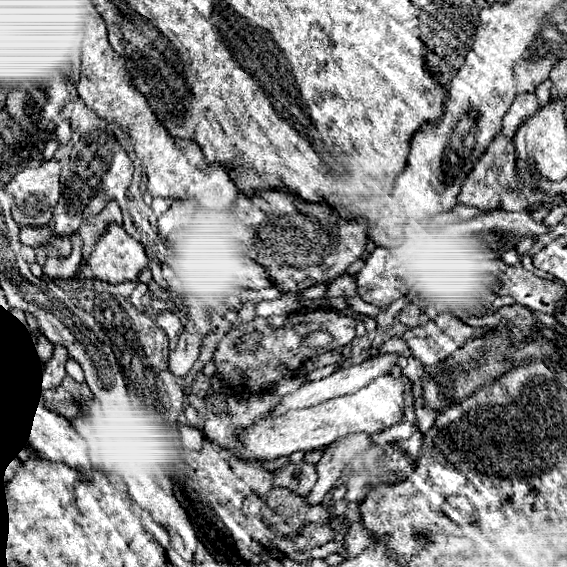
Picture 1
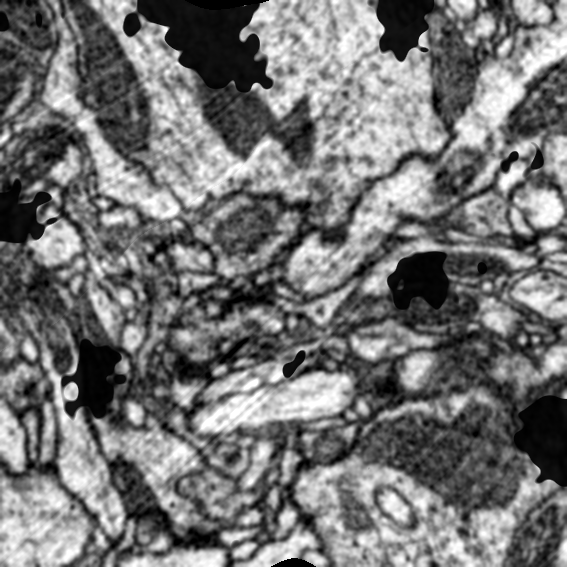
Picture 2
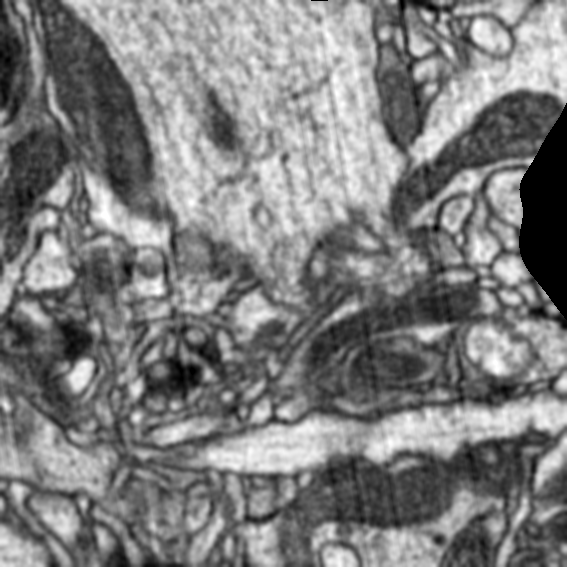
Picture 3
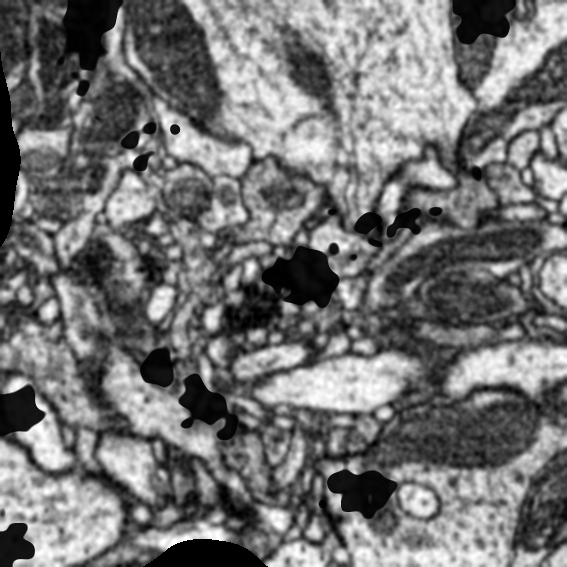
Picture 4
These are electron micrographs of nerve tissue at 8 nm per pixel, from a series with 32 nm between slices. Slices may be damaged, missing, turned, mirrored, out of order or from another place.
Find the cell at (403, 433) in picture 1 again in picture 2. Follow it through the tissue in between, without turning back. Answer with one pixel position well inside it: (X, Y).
(320, 425)

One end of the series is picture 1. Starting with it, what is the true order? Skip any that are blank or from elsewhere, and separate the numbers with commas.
1, 2, 4, 3

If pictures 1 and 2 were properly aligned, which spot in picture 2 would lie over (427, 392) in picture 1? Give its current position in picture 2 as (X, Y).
(367, 390)

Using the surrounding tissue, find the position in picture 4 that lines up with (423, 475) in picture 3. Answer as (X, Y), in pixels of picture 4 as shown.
(502, 414)

